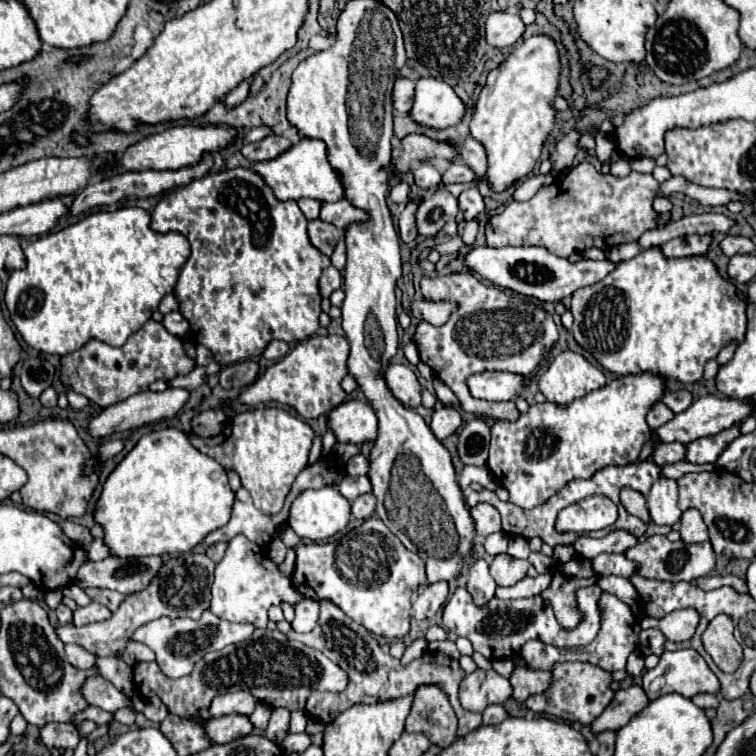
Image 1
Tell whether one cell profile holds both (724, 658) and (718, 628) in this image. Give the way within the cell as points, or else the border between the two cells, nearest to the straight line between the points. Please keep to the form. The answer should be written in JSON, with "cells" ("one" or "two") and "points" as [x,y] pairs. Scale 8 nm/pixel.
{"cells":"one","points":[[727,644]]}

